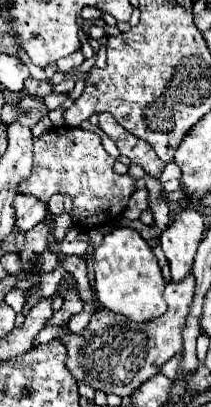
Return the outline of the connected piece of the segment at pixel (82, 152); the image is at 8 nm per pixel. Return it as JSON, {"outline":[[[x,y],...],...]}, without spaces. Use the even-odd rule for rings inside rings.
{"outline":[[[57,127],[49,129],[43,135],[35,137],[35,163],[29,179],[17,185],[17,193],[31,195],[41,203],[47,203],[51,195],[61,193],[71,197],[71,219],[79,229],[91,229],[97,225],[115,219],[125,207],[135,191],[133,177],[121,177],[113,171],[115,157],[111,157],[103,145],[101,137],[93,131],[83,131],[75,127]]]}

